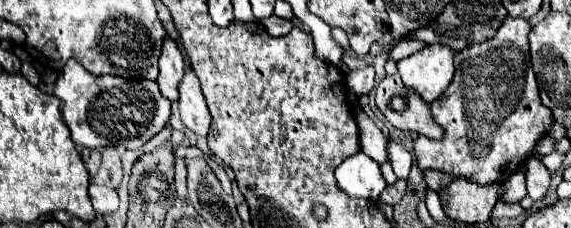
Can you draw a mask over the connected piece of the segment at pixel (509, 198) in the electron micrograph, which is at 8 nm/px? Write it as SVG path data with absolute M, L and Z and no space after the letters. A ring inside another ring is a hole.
M521 171L513 173L513 177L509 177L509 181L505 183L507 191L505 195L501 197L503 203L507 205L513 205L513 203L519 203L525 195L527 195L527 189L525 189L525 175Z

